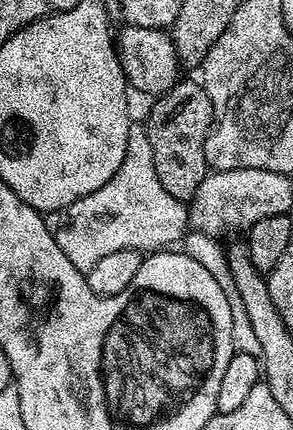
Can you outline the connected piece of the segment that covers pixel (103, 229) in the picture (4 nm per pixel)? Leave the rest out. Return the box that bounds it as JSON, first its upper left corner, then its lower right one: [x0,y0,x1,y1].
[55,124,188,271]

